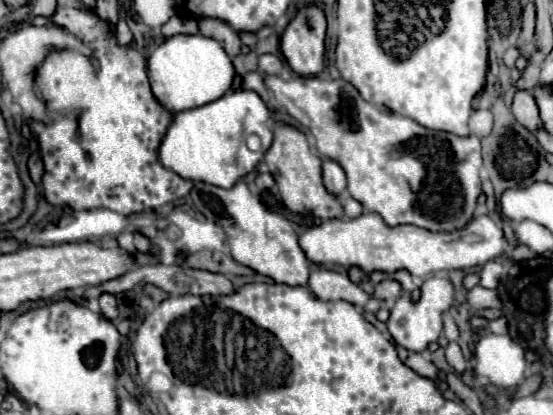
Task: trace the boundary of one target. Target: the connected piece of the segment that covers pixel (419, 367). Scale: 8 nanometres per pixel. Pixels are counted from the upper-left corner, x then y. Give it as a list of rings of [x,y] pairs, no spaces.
[[[408,352],[406,358],[406,366],[410,370],[414,370],[418,376],[428,378],[428,380],[438,380],[438,368],[434,366],[434,362],[430,360],[430,356],[426,352]]]

